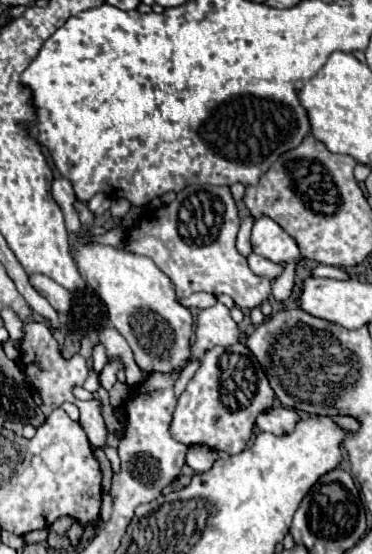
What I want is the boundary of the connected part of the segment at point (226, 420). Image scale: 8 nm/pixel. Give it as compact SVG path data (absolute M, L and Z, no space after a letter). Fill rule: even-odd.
M237 343L233 347L213 347L205 353L201 367L181 393L169 433L175 441L187 447L207 445L215 451L227 451L229 455L241 453L253 437L257 415L269 409L273 401L275 393L247 345Z

